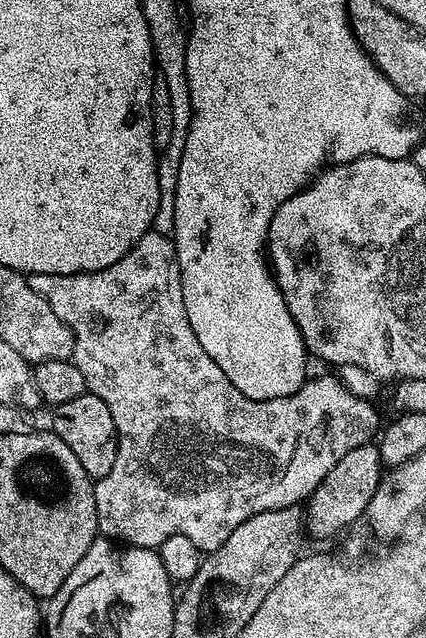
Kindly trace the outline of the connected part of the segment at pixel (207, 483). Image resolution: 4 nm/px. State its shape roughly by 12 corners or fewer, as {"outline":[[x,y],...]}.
{"outline":[[172,238],[28,276],[111,409],[98,532],[219,549],[382,426],[332,374],[243,397]]}

